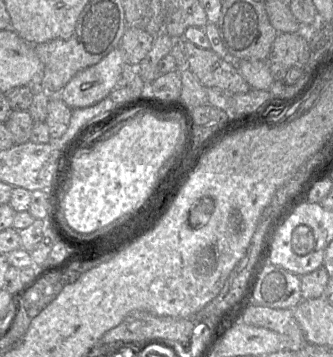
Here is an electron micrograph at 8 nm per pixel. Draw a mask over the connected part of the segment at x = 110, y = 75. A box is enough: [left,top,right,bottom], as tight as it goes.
[59,48,124,109]

